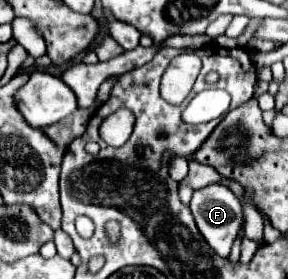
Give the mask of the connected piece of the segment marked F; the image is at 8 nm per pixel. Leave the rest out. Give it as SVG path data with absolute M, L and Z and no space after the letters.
M211 184L205 188L199 188L193 192L191 198L191 212L195 216L197 228L203 234L203 238L207 240L207 244L221 256L227 258L231 252L233 242L237 240L239 232L241 232L241 224L243 224L243 212L241 212L241 202L233 196L233 192L225 186L219 184Z

